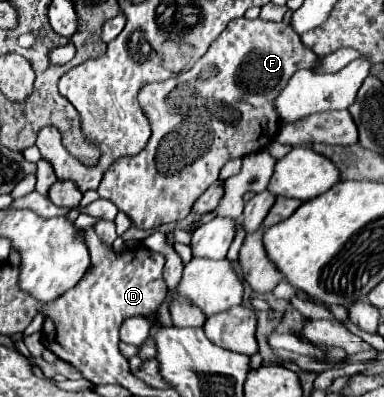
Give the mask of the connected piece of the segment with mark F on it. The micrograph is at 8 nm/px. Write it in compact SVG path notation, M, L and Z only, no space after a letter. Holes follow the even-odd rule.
M245 17L231 21L227 29L217 37L209 51L185 73L179 73L173 79L145 85L138 94L139 105L147 117L151 136L149 143L140 153L133 156L119 158L103 175L103 181L97 189L101 199L109 199L111 203L117 205L119 211L123 211L135 227L139 229L157 229L165 223L173 223L179 219L185 219L195 201L211 187L217 177L219 169L231 161L231 159L243 159L249 153L257 153L265 149L269 143L275 141L277 131L279 131L279 115L273 105L281 89L287 85L289 77L299 71L299 69L315 69L319 65L319 57L301 43L299 35L295 29L281 21L263 21L255 19L249 21ZM167 135L175 135L173 139L173 159L185 159L183 171L177 169L173 163L170 171L161 171L159 165L167 165Z

